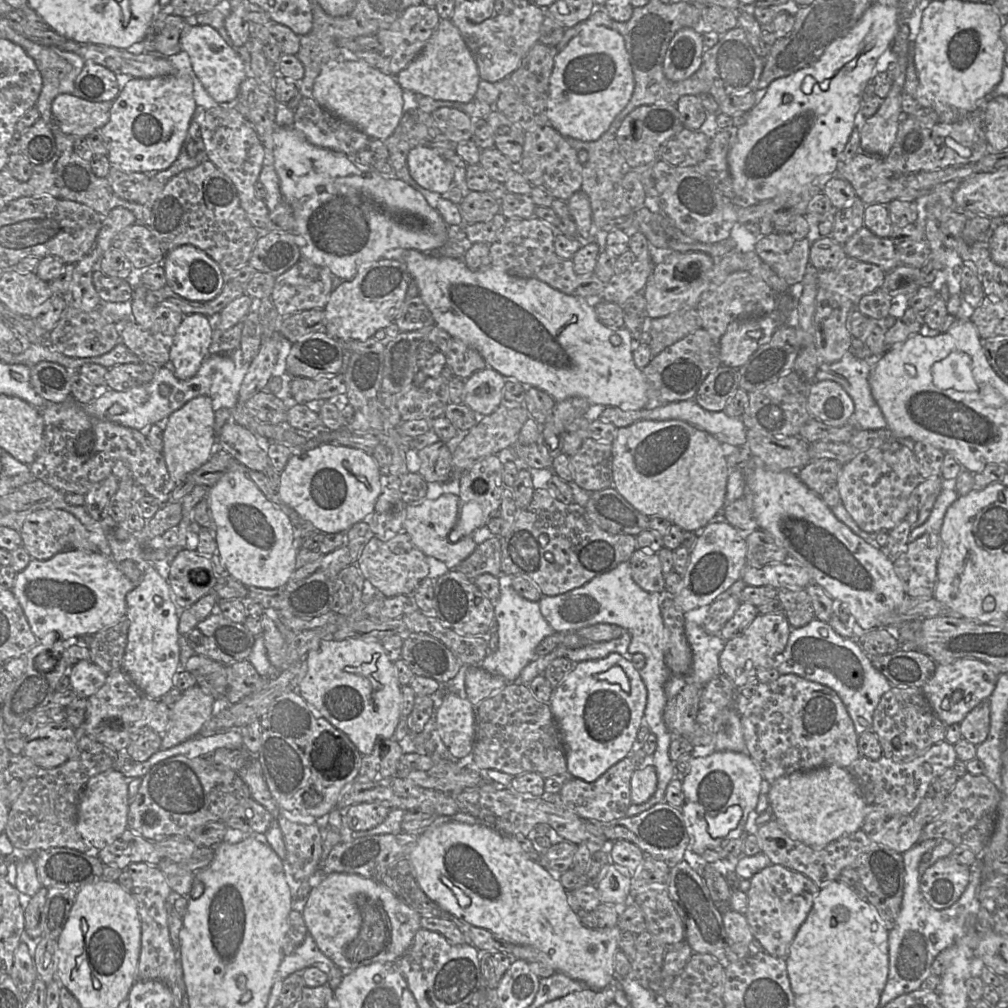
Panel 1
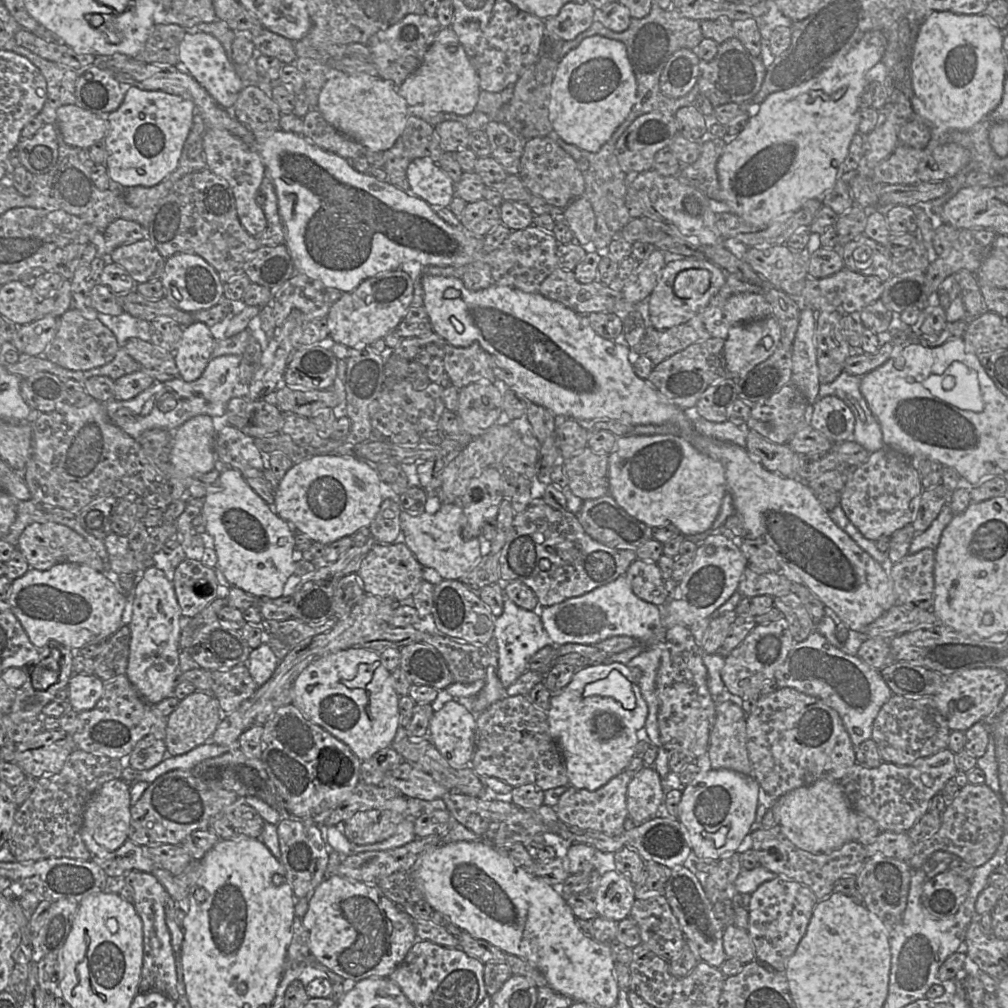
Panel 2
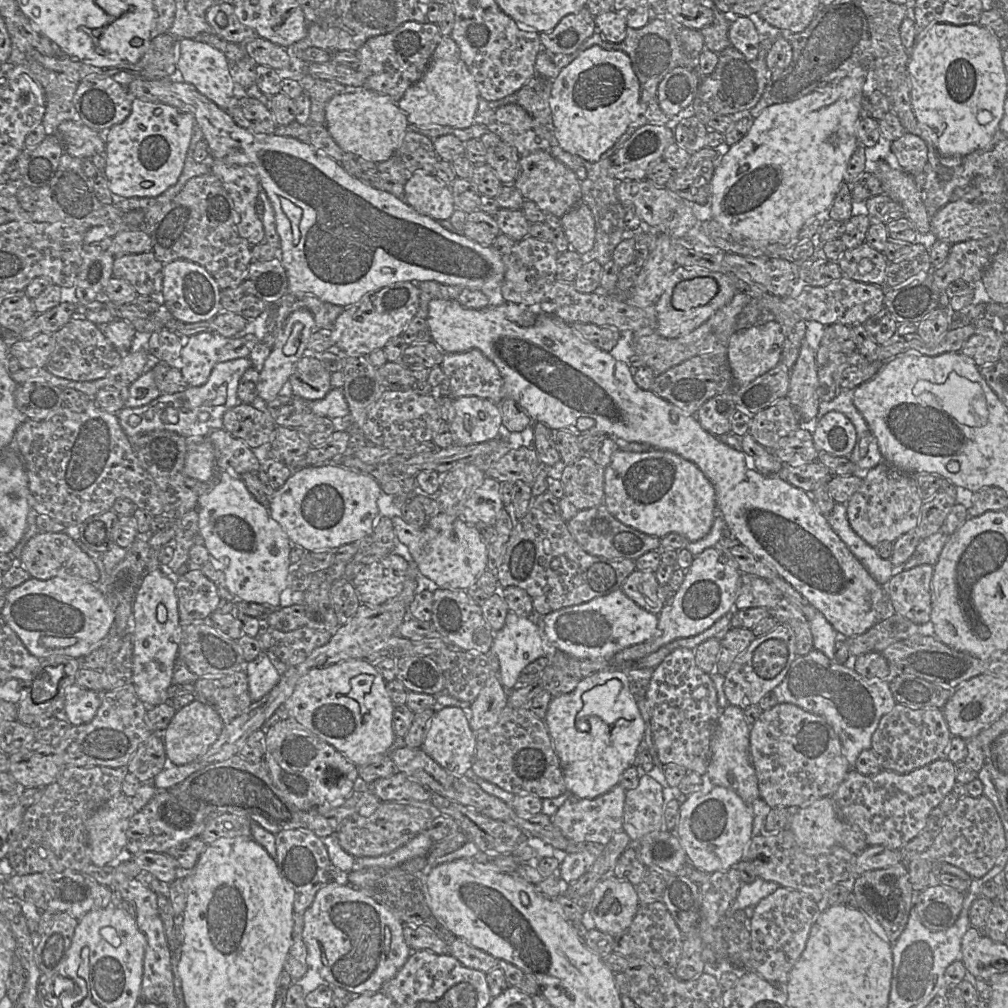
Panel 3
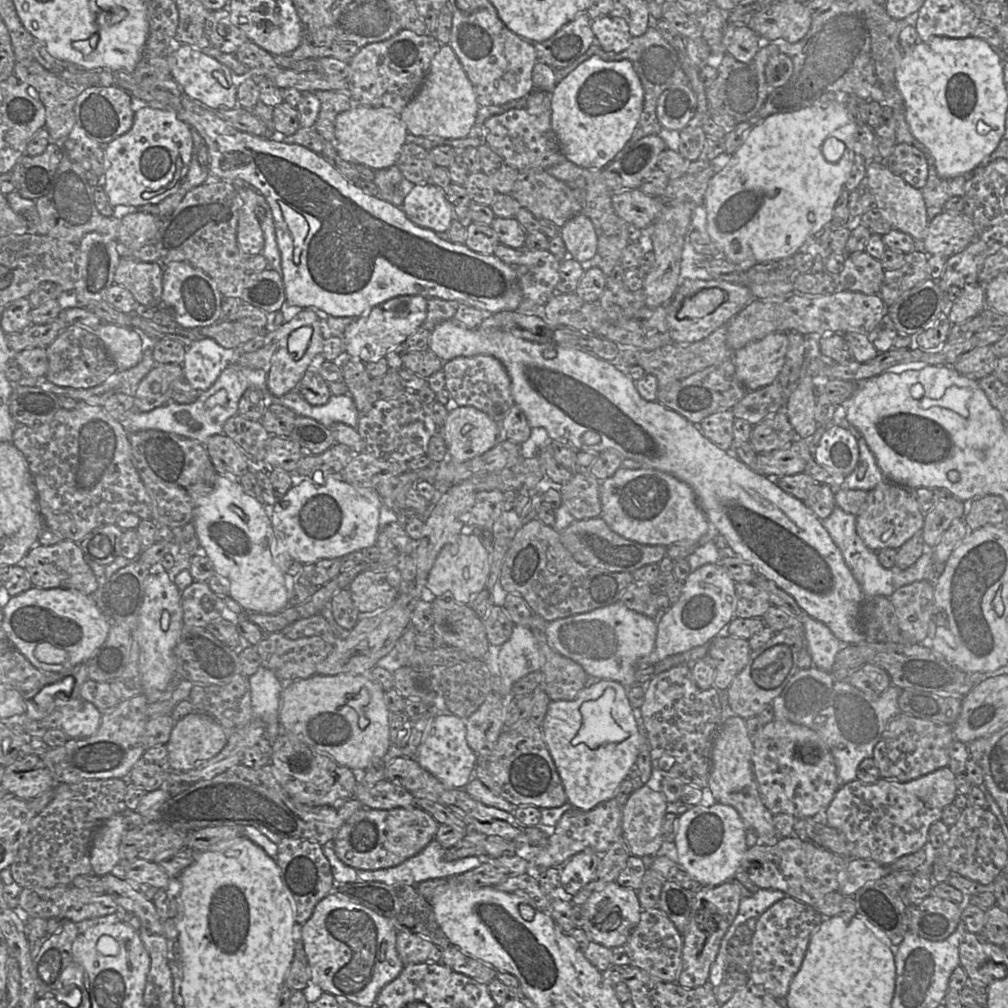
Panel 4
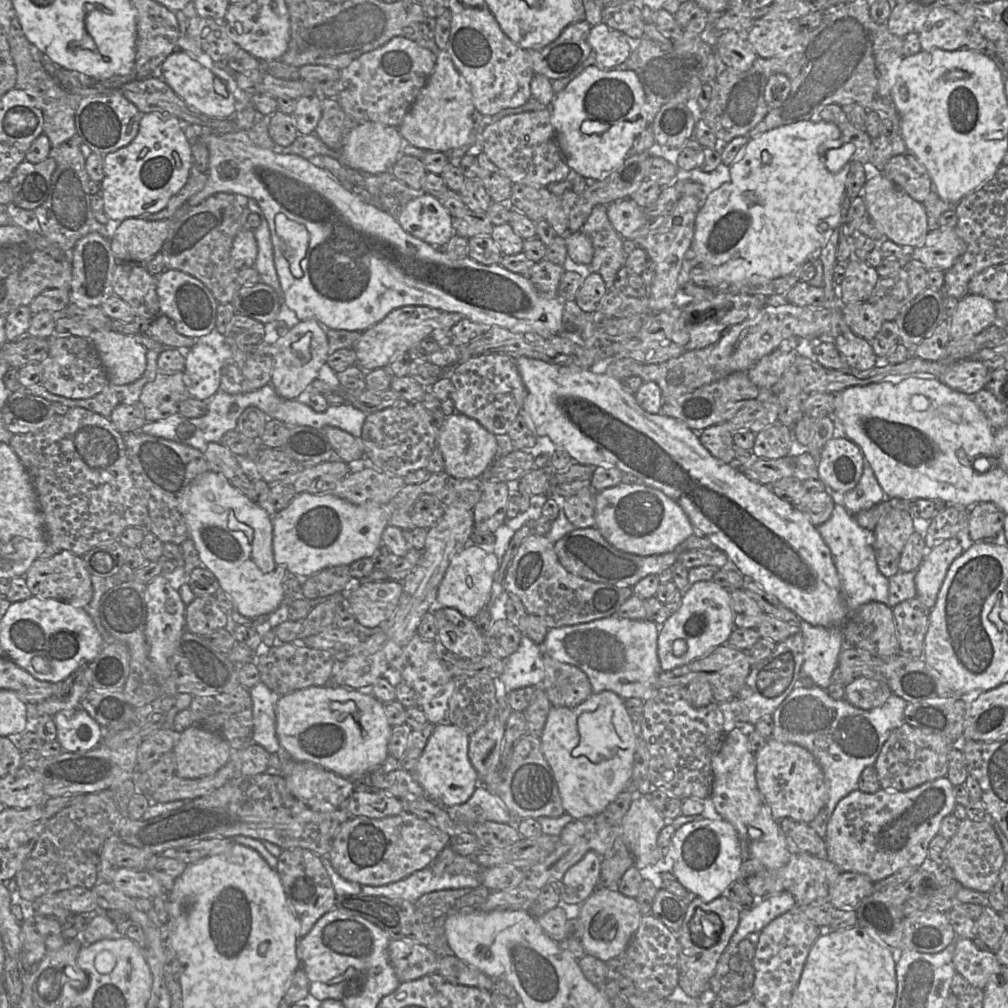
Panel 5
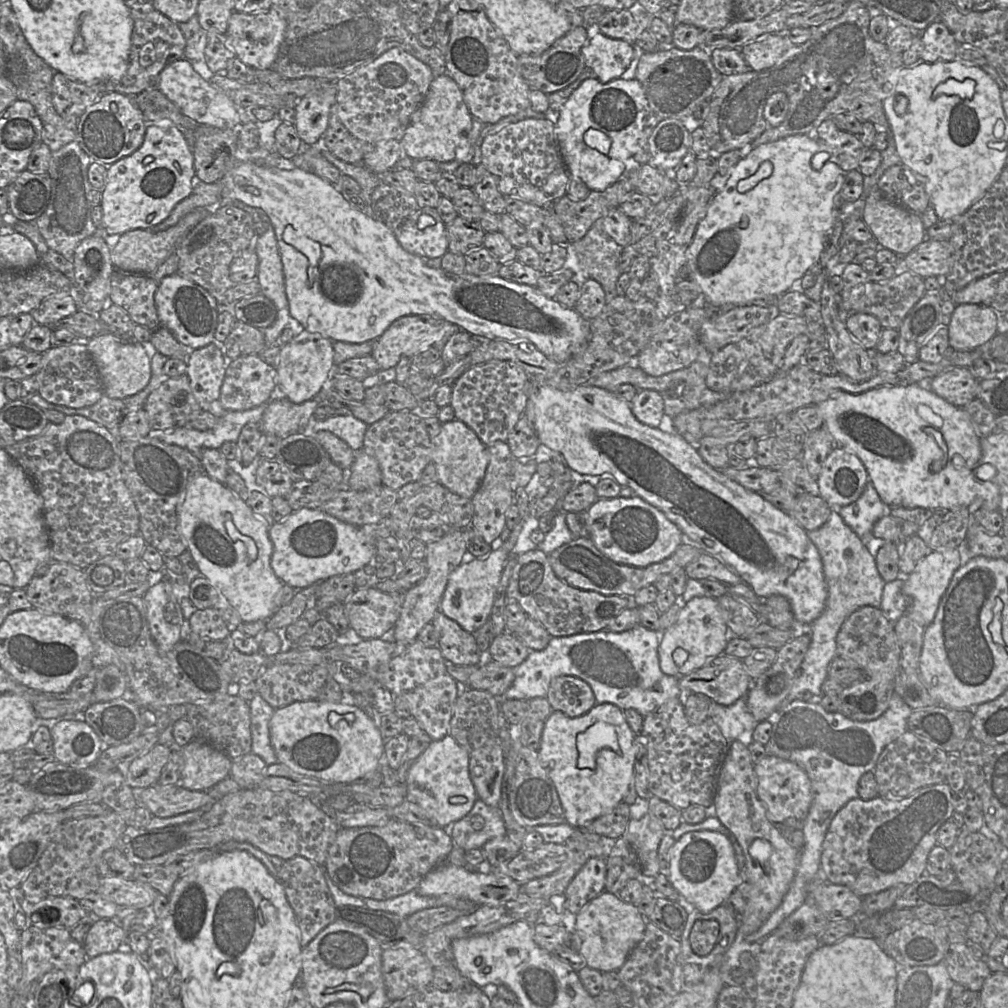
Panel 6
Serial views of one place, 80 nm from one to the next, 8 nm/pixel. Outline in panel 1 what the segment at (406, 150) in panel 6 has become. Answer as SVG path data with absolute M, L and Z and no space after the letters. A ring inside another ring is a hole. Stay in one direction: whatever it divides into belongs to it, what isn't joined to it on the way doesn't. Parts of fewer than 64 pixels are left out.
M441 19L420 54L396 79L404 91L438 101L468 103L475 98L480 74L476 61L452 20Z

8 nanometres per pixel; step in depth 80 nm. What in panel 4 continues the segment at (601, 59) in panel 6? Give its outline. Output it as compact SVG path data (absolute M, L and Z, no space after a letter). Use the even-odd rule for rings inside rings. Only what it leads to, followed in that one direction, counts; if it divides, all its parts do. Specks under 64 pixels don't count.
M606 15L592 21L591 27L595 43L606 52L620 53L630 45L632 36L621 18Z

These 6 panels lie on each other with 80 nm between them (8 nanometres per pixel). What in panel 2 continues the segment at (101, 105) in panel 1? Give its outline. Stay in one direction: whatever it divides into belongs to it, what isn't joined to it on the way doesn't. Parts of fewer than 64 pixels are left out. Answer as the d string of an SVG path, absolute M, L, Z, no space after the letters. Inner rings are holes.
M68 104L57 109L55 125L67 144L78 149L90 149L105 139L109 120L108 116L93 114L77 104Z

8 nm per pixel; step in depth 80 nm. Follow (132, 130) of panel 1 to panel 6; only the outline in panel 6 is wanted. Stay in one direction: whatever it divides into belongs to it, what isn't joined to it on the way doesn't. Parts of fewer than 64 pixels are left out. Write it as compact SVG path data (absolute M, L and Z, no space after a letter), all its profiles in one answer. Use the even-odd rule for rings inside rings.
M146 122L142 145L131 155L107 167L106 180L101 191L104 230L109 235L120 236L131 230L146 229L160 224L175 206L189 195L194 175L193 154L180 129L174 124L160 127L153 122Z

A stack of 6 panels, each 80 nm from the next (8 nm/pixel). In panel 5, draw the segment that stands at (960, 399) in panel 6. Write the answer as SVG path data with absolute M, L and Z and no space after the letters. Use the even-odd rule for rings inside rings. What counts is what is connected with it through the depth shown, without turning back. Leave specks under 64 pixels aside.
M973 357L950 365L939 376L939 380L952 390L973 396L985 388L990 375L990 370Z

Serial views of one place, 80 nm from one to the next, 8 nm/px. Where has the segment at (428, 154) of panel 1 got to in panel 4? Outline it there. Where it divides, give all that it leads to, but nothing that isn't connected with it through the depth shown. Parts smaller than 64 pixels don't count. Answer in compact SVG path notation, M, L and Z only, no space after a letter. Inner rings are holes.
M429 182L414 185L401 209L411 222L439 235L444 234L453 221L452 205L444 190Z

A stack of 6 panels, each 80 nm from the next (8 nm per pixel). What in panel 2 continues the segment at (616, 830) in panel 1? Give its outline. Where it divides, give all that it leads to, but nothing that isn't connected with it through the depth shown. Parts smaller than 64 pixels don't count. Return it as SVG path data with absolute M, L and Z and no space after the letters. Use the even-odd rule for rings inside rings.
M542 805L535 811L535 815L550 832L561 837L569 845L585 844L592 847L595 852L602 854L615 853L623 847L630 847L638 852L644 862L656 862L670 870L684 865L691 851L684 838L678 818L668 816L665 812L665 808L662 808L656 817L640 825L632 825L627 818L624 824L624 830L616 836L608 836L593 830L569 827L557 817L555 809L549 806Z

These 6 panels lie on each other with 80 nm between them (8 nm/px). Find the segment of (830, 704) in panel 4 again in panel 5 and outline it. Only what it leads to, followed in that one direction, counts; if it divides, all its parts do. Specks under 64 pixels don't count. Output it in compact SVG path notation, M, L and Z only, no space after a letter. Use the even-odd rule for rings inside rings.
M798 680L791 693L772 713L771 738L805 748L814 756L824 773L828 798L816 818L808 823L824 840L828 821L838 802L858 789L861 772L867 766L875 764L883 744L905 722L904 711L907 704L892 692L883 705L862 710L844 699L832 699L826 689Z

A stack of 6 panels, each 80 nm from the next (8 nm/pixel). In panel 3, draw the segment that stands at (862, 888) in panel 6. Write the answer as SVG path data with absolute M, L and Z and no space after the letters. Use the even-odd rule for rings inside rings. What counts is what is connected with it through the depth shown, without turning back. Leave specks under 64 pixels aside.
M947 758L936 760L906 774L880 770L875 775L860 774L851 768L831 796L838 817L865 834L868 846L882 845L900 850L923 830L931 810L940 806L956 782L956 767Z

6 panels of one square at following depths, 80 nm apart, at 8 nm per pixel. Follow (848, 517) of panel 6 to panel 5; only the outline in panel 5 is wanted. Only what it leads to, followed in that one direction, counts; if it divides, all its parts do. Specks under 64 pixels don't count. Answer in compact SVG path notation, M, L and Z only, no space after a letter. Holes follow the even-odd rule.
M865 461L857 486L841 497L841 504L851 515L868 510L886 499L871 466Z

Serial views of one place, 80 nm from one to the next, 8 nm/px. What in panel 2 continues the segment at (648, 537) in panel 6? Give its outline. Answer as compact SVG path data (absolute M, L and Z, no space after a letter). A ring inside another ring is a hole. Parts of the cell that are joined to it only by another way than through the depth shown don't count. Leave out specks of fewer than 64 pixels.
M676 429L654 435L628 435L616 439L609 455L609 495L630 516L652 529L674 525L682 535L709 530L727 492L723 465L699 452Z

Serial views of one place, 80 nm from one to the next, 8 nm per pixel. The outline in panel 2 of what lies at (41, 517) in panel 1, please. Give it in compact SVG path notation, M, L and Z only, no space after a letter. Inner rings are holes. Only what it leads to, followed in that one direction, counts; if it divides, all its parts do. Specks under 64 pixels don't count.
M33 522L21 533L18 549L32 569L46 571L57 564L76 563L103 572L104 564L90 543L70 527L56 522Z

